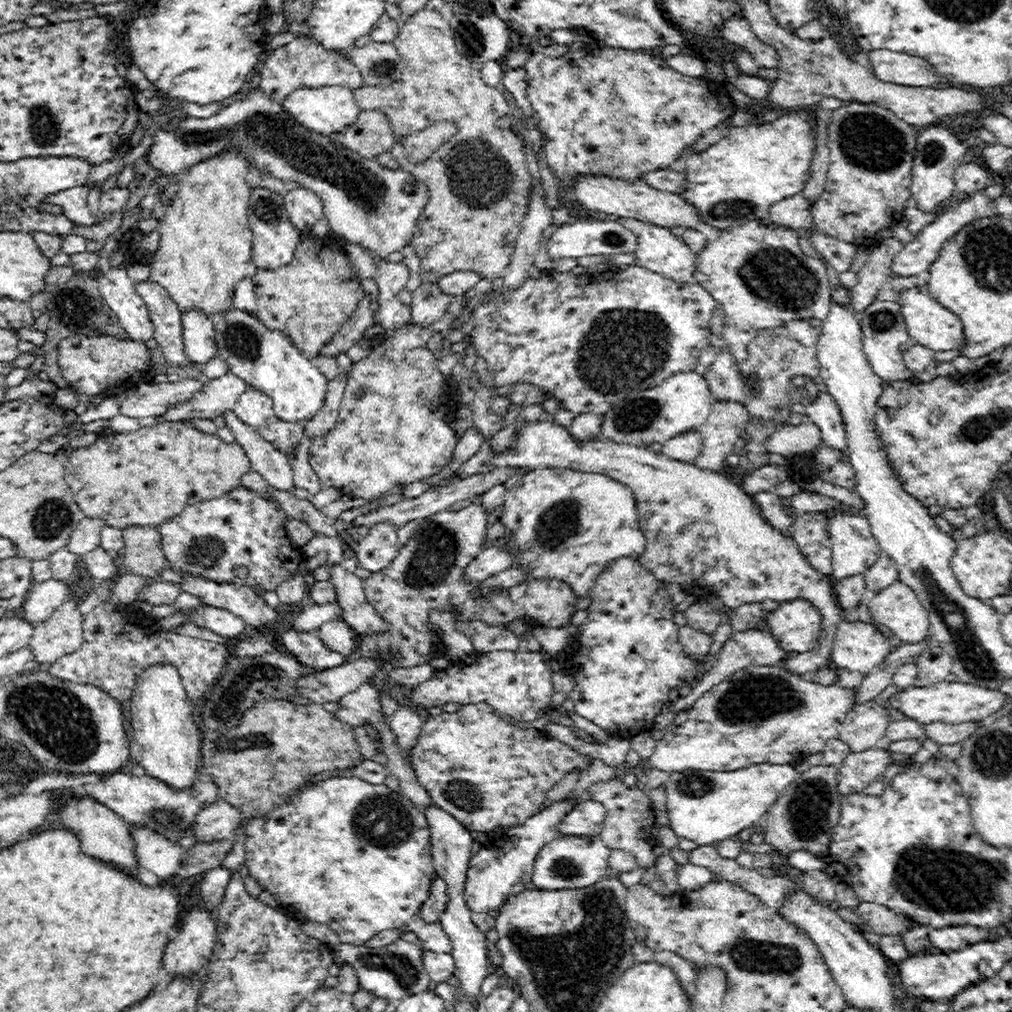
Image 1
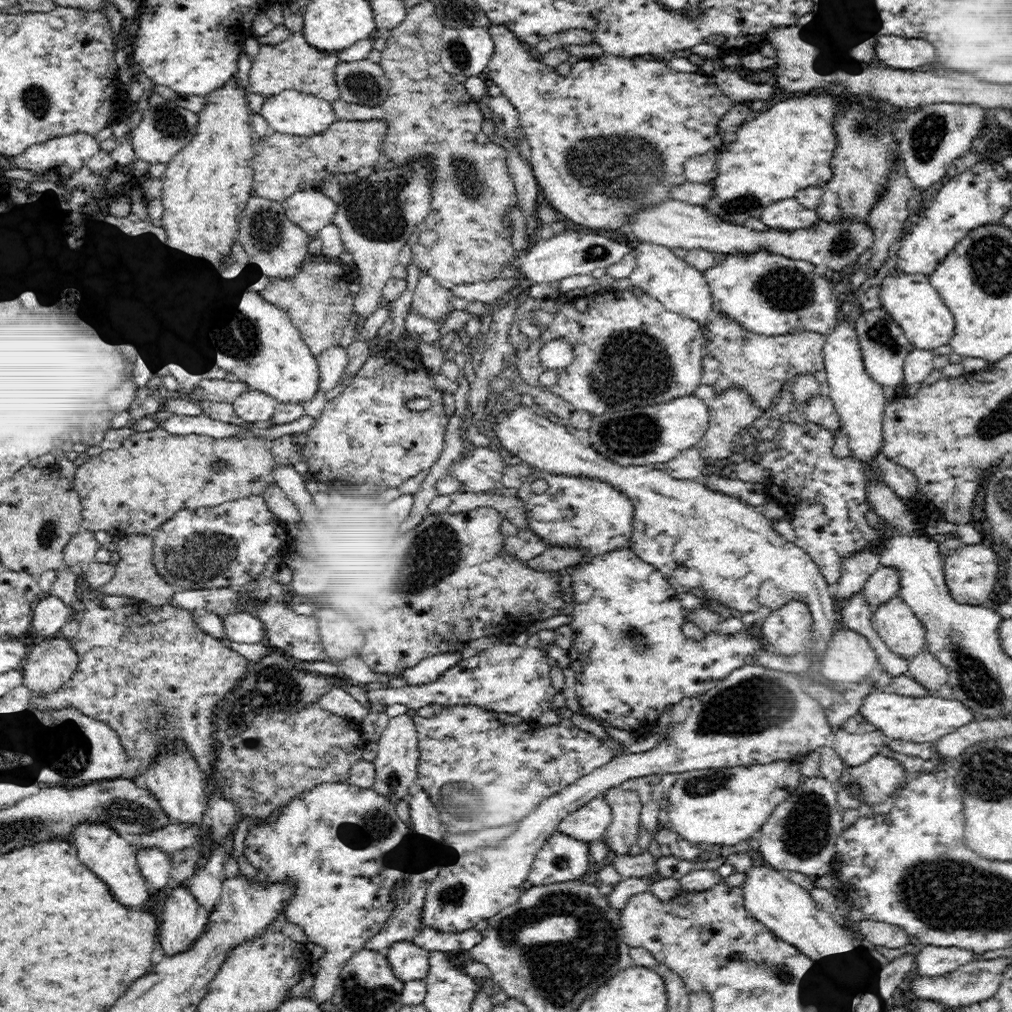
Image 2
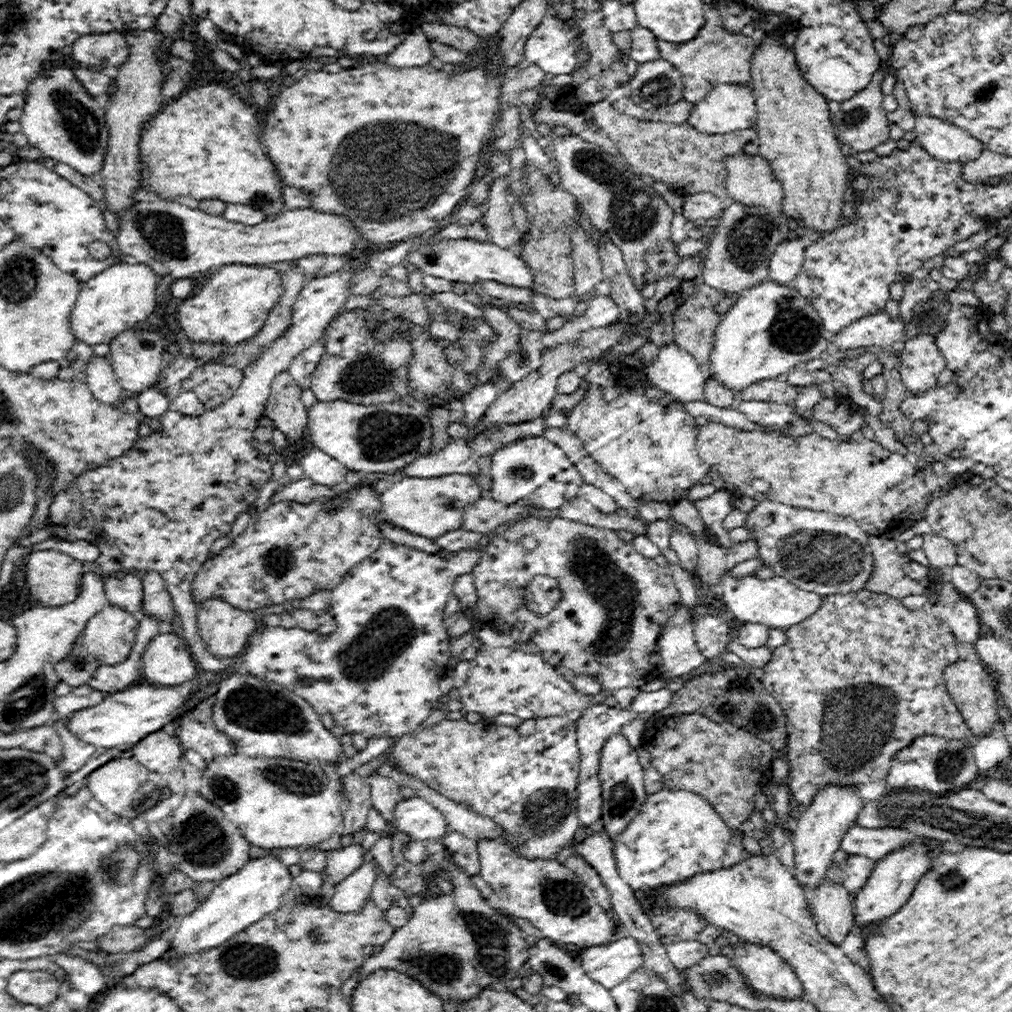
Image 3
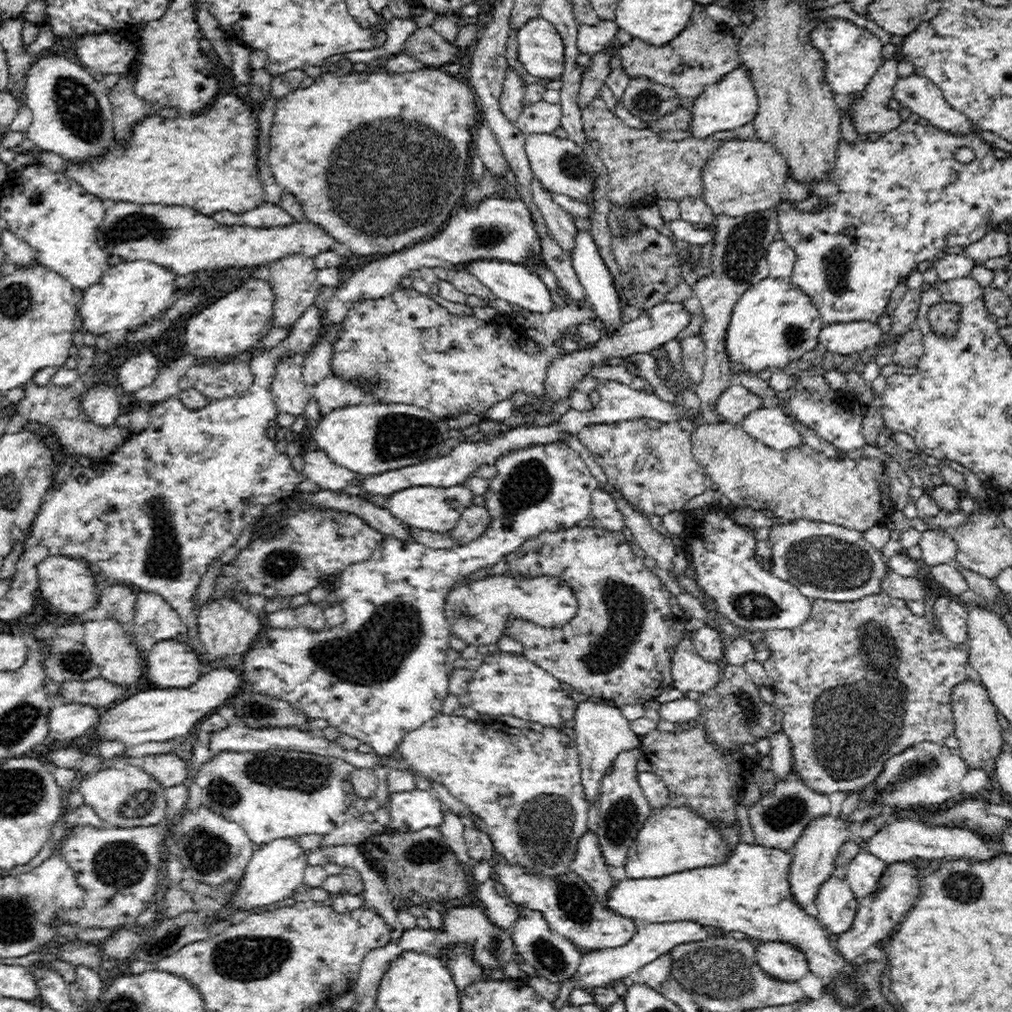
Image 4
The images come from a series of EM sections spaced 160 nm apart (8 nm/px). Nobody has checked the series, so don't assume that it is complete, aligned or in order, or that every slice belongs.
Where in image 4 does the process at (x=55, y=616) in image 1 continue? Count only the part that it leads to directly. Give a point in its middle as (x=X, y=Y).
(x=980, y=738)

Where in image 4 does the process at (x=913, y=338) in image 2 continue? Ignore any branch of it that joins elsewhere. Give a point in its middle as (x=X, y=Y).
(x=132, y=293)

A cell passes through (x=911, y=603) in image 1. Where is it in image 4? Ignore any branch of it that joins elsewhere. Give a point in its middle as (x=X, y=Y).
(x=110, y=643)

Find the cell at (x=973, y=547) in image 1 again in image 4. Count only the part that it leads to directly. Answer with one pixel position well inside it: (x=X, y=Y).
(x=68, y=584)

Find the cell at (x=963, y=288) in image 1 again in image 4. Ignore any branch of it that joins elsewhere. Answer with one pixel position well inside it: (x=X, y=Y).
(x=27, y=323)

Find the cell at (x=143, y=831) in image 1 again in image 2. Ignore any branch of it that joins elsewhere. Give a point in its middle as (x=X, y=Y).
(x=153, y=863)

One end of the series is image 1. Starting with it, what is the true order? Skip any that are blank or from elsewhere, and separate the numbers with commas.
1, 2, 3, 4

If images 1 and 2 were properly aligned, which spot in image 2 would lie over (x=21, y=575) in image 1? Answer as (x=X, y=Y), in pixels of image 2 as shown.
(x=25, y=588)

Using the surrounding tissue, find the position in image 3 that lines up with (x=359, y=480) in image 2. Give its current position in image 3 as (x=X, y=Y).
(x=652, y=480)

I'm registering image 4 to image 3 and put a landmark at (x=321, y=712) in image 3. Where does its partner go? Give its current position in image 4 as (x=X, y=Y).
(x=324, y=707)

